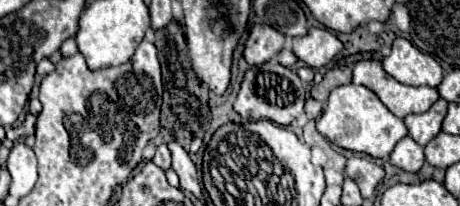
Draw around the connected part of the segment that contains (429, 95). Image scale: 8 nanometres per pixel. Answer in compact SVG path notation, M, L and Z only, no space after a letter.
M376 59L361 60L354 65L354 83L368 87L378 99L396 115L406 117L410 113L428 111L438 99L438 91L432 87L410 87L390 77Z

